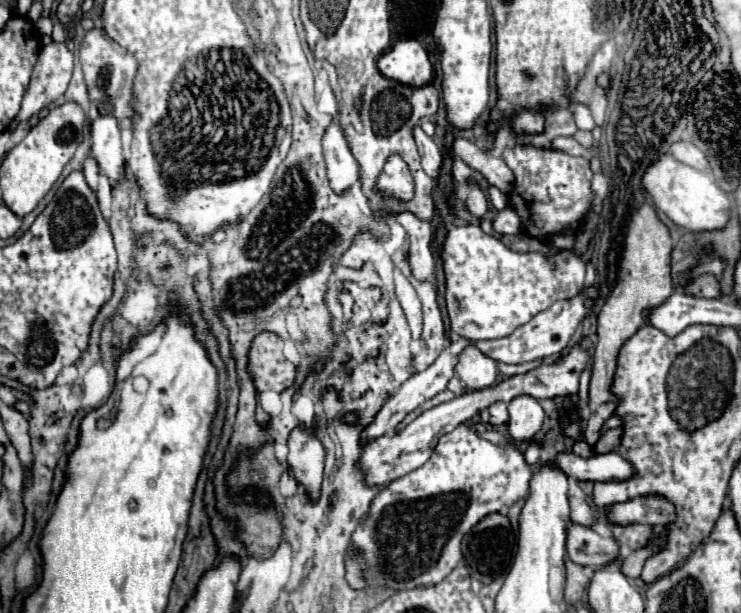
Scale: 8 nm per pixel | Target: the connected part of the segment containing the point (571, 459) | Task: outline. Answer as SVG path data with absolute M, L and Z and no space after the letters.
M618 452L598 454L592 458L580 458L576 454L558 454L554 464L560 464L574 480L590 482L624 482L636 476L636 468L630 460L622 458Z

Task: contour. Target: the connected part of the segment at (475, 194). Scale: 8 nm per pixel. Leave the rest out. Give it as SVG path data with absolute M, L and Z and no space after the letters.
M470 184L470 196L466 200L466 206L468 210L476 216L476 218L482 218L488 210L488 200L486 200L486 194L480 190L480 186L476 184Z

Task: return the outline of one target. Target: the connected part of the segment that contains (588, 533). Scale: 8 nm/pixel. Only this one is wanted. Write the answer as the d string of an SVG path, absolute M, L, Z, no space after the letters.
M570 524L566 550L570 560L582 566L606 566L620 560L620 542L602 538L592 528Z

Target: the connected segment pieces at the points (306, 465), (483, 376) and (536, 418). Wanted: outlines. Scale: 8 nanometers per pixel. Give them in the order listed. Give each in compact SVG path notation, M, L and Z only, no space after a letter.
M296 426L290 432L288 448L288 464L294 470L296 480L304 486L306 492L318 496L324 470L324 446L316 436L316 428Z
M468 348L460 354L456 374L468 390L484 390L496 384L498 366L482 352L476 352L476 348Z
M520 396L508 404L510 420L508 420L508 432L516 444L530 444L532 438L542 428L544 412L536 398L532 396Z

